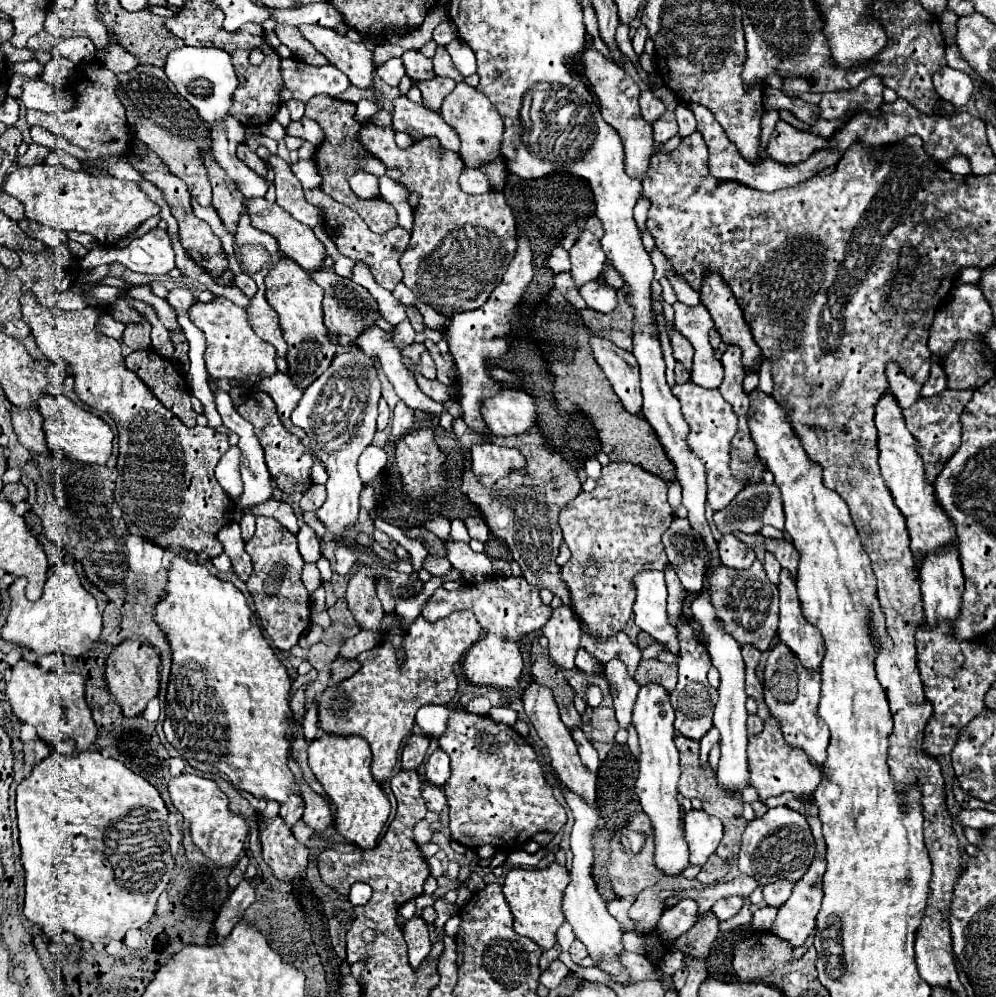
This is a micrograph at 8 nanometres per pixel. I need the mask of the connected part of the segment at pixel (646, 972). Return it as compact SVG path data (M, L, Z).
M635 952L619 954L619 962L625 964L625 968L629 970L629 976L633 980L659 980L661 978L661 970L651 966L643 956L639 956Z

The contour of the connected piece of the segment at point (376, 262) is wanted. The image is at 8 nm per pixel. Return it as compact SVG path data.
M309 190L309 192L305 192L305 198L313 206L319 206L319 208L325 208L327 210L325 230L331 236L331 240L335 242L335 246L339 248L341 254L349 256L351 260L363 260L365 264L369 264L373 268L375 280L383 288L387 288L387 290L393 290L401 282L403 272L401 272L401 266L399 266L399 258L401 258L401 254L405 252L405 248L409 244L409 232L407 230L403 230L401 226L397 226L397 228L393 228L387 234L375 234L375 232L371 232L367 228L367 224L363 222L363 218L355 210L347 208L345 204L335 202L325 192L321 192L321 190Z

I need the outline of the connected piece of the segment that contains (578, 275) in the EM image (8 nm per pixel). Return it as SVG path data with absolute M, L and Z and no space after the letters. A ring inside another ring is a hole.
M587 230L579 236L575 246L569 250L569 256L571 256L571 276L577 288L599 278L603 264L607 262L599 240Z

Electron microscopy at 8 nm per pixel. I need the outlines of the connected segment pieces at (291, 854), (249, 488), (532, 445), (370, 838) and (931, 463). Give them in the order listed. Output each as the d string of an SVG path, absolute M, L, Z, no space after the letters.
M277 816L273 820L261 818L261 846L263 860L279 880L295 880L307 872L307 846L299 844L293 832Z
M217 388L215 392L215 404L217 404L217 412L221 414L223 418L223 426L229 428L231 432L235 432L239 436L239 448L243 452L243 458L241 458L241 478L243 478L243 492L241 496L235 498L235 504L237 508L241 510L251 510L267 500L271 500L273 496L273 486L271 486L271 474L267 470L267 464L265 464L265 456L263 456L263 448L259 444L259 438L255 436L253 428L251 428L251 422L249 420L243 420L243 416L239 416L239 412L235 410L235 406L231 404L231 398L227 392L223 392L221 388Z
M533 426L529 432L513 438L493 436L499 446L515 446L527 458L527 466L523 468L521 484L507 488L507 480L495 484L493 488L485 488L475 480L473 472L463 468L461 472L461 492L483 510L487 526L493 534L507 542L513 558L519 562L525 580L537 588L549 588L555 596L569 606L569 592L561 580L559 566L555 562L559 546L563 544L563 532L559 528L559 512L581 492L581 482L577 470L553 448L545 446L545 436L539 426Z
M323 732L309 742L309 766L337 806L335 826L339 834L361 848L373 848L389 818L391 804L381 784L371 776L369 744L361 736L331 736Z
M947 388L937 396L919 398L913 406L903 410L907 428L911 430L911 434L919 442L919 454L921 454L921 458L925 462L927 478L931 482L935 482L935 478L943 470L945 462L955 454L955 450L961 444L961 422L959 422L959 418L963 414L965 404L971 400L973 392L975 390L971 390L971 388L969 390L951 390L951 388Z

